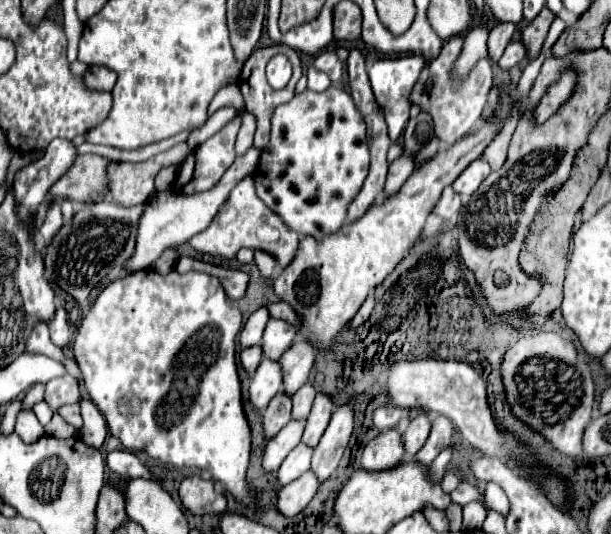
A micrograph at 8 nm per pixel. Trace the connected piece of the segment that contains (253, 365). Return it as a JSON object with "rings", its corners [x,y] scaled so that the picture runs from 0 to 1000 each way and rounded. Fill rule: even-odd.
{"rings":[[[411,648],[411,652],[398,655],[391,663],[391,670],[394,670],[394,685],[408,697],[408,704],[414,704],[414,697],[421,693],[421,685],[424,685],[424,678],[430,670],[430,659],[424,655],[424,648]]]}

